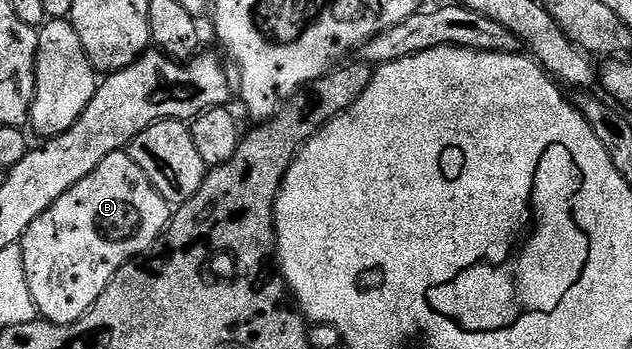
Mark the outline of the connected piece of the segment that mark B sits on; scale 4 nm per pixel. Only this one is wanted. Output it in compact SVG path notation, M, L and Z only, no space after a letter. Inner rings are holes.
M117 150L107 160L91 172L91 176L83 176L79 184L72 186L66 194L59 196L43 216L39 216L27 228L20 240L23 252L23 264L27 272L27 288L31 288L31 300L35 300L37 313L46 322L54 322L60 326L79 320L103 296L107 284L133 258L146 254L155 245L169 225L171 207L169 201L154 188L151 180L131 160L125 150Z

